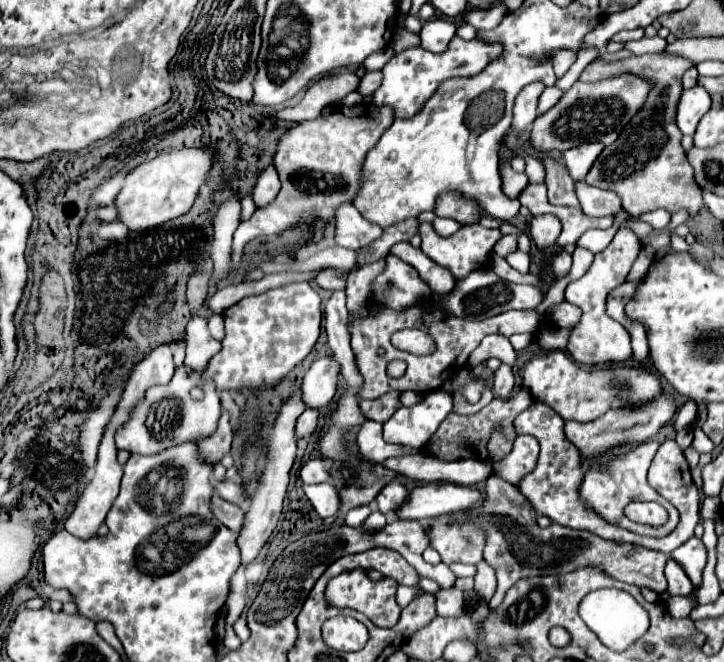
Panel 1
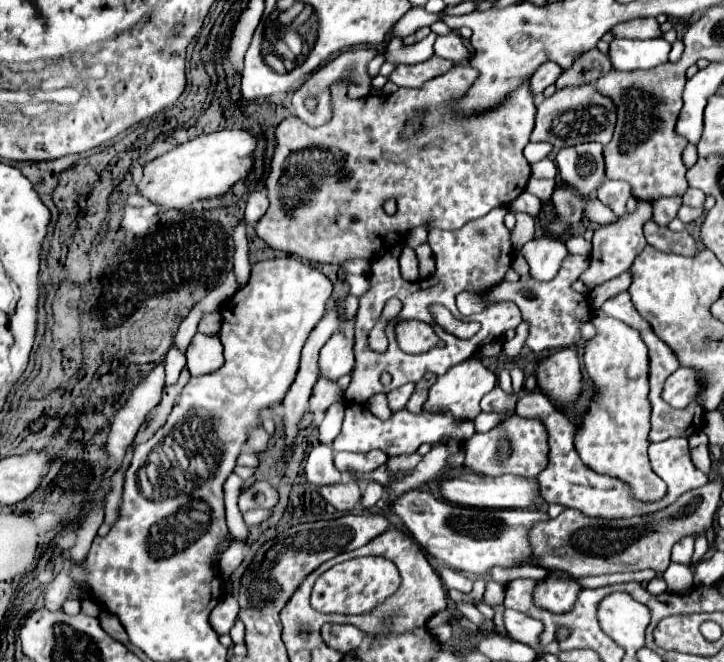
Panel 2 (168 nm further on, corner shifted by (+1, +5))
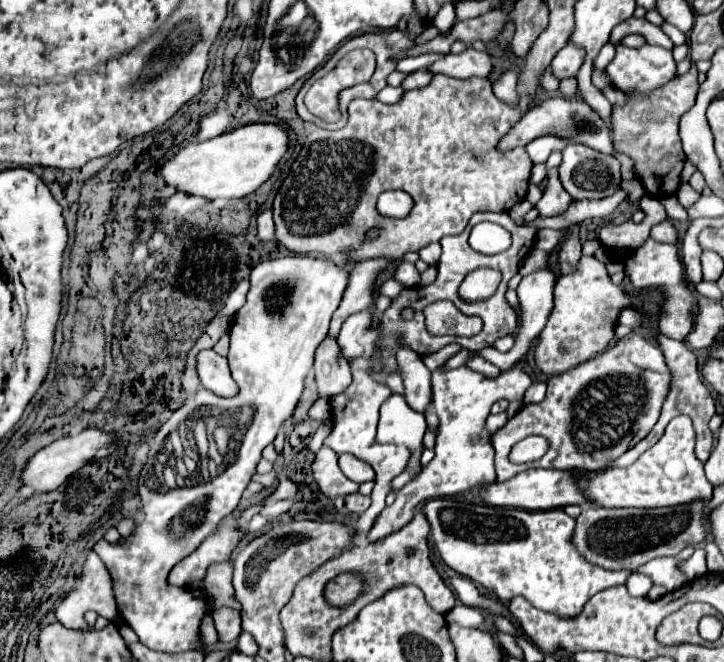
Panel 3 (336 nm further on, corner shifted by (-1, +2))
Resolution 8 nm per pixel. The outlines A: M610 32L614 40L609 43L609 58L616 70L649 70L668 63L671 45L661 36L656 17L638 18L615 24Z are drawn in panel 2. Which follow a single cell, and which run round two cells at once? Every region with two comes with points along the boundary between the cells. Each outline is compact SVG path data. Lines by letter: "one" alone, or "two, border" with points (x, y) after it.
A: two, border (661, 36), (646, 39), (619, 37), (615, 39)

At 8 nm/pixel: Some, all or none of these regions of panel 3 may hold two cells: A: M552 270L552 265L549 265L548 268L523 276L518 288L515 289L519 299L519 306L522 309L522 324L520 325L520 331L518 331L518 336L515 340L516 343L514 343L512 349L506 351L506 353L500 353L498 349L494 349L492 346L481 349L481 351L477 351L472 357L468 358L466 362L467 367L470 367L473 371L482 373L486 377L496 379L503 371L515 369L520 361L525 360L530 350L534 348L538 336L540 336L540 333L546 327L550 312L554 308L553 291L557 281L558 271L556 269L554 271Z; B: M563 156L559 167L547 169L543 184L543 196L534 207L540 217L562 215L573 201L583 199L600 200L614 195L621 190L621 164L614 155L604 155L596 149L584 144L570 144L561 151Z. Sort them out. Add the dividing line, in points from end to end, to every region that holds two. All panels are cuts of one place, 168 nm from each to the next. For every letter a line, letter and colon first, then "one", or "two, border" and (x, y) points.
A: two, border (476, 353), (493, 364), (501, 372)
B: two, border (559, 167), (558, 179), (573, 200)

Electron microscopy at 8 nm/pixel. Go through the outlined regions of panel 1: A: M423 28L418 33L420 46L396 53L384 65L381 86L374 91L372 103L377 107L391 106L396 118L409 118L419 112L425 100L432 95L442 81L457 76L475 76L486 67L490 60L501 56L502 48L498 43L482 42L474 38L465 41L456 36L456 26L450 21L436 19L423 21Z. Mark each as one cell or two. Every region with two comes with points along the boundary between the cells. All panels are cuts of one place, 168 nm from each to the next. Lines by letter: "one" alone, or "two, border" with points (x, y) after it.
A: two, border (455, 35), (448, 42), (447, 49), (439, 53), (426, 50), (420, 46)

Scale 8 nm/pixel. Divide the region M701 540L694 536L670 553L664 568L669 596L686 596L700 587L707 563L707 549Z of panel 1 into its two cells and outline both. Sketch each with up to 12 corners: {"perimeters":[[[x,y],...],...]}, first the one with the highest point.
{"perimeters":[[[692,537],[670,553],[698,590],[707,563],[702,539]],[[668,559],[664,575],[669,596],[686,596],[695,592],[685,570]]]}

